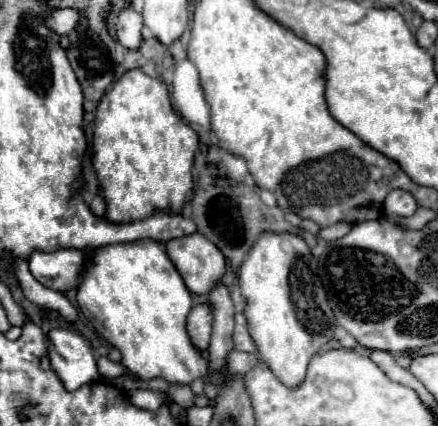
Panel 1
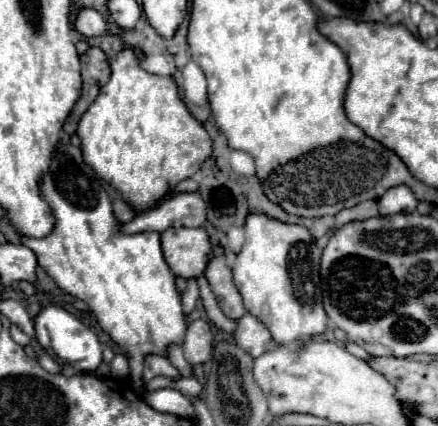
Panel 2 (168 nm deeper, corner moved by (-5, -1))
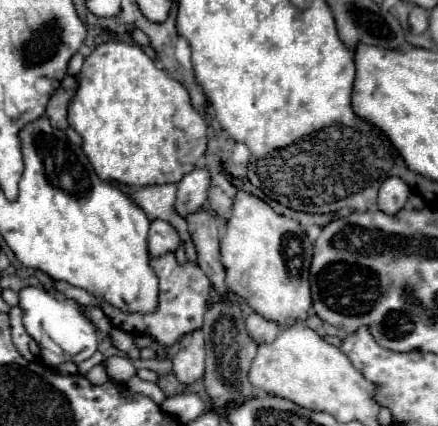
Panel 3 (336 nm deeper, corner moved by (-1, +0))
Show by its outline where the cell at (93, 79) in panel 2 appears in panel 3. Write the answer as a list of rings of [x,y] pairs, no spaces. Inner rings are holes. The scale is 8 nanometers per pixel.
[[[63,77],[61,85],[55,89],[55,93],[51,95],[49,103],[47,103],[47,117],[51,121],[51,125],[55,125],[57,129],[65,131],[69,127],[67,123],[67,105],[73,99],[77,89],[77,79],[75,77]]]

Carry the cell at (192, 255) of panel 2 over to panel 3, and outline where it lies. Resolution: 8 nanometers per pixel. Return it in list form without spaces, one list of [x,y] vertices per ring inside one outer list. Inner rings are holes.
[[[161,219],[151,221],[149,237],[147,237],[147,249],[153,257],[163,255],[167,251],[175,251],[179,247],[179,243],[181,241],[179,241],[177,231],[167,221],[161,221]]]

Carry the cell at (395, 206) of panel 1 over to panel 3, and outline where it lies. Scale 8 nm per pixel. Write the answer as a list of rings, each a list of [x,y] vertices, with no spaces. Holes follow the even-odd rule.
[[[389,177],[381,189],[379,189],[379,199],[377,199],[377,207],[383,211],[383,213],[389,213],[389,215],[395,215],[399,209],[403,209],[405,201],[409,199],[409,187],[403,179],[399,177]]]

